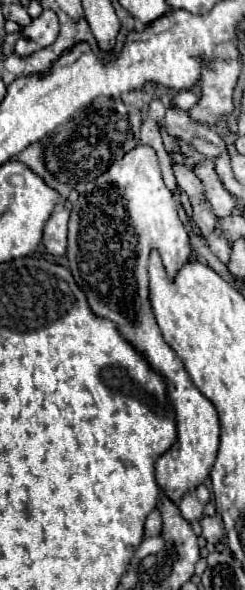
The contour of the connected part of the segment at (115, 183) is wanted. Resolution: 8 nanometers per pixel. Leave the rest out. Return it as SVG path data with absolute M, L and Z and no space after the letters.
M136 146L80 192L80 198L70 212L66 256L70 272L86 294L90 310L100 318L112 320L122 338L130 342L148 366L166 380L168 398L176 412L178 436L154 466L160 490L178 504L186 492L194 490L208 478L218 452L220 424L214 404L192 384L180 358L164 342L156 324L148 298L150 250L158 250L170 280L174 280L178 270L194 258L190 236L178 216L172 192L162 180L154 150L150 146Z

